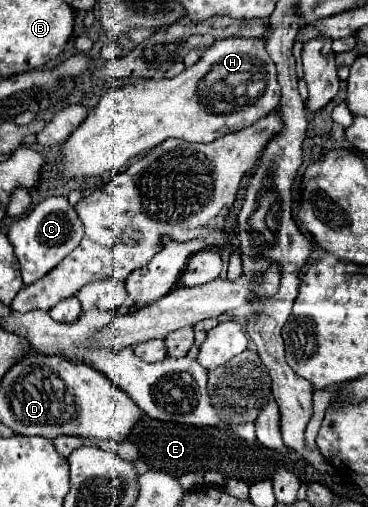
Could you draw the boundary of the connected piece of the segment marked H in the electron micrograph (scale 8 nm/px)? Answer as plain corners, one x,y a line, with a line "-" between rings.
226,38
212,44
202,58
186,68
176,78
144,80
108,92
94,110
88,112
82,126
78,126
62,148
62,172
66,176
102,176
104,172
120,170
128,160
152,150
168,138
182,138
188,142
212,142
218,136
238,132
258,118
270,114
280,102
280,86
276,82
276,68
266,52
264,40
254,38

